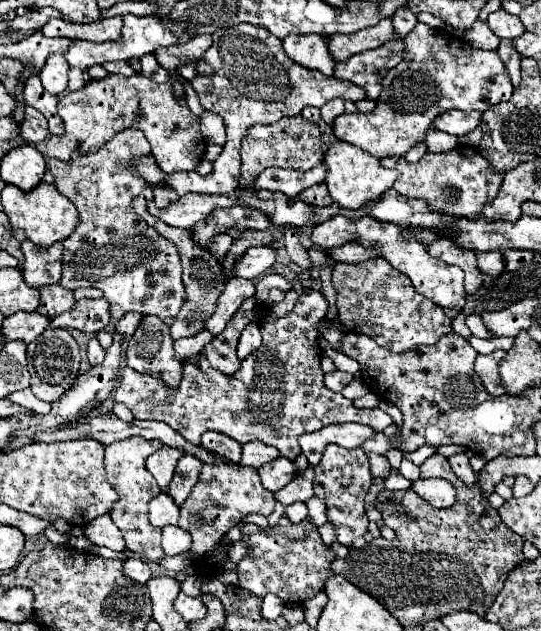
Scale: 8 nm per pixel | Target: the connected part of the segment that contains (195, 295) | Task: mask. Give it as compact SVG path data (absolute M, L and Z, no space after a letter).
M149 187L145 191L141 191L141 195L137 195L137 199L133 199L133 209L137 211L137 215L141 215L141 219L145 219L145 223L149 223L153 229L157 229L157 233L161 237L169 239L177 247L177 253L179 253L181 265L183 265L183 283L185 283L185 289L187 289L187 295L189 295L189 299L183 305L183 311L177 315L177 319L171 325L171 337L173 337L173 341L177 341L181 337L193 337L193 335L203 331L205 319L209 319L213 315L213 309L217 307L217 297L221 295L221 291L225 287L223 269L221 269L219 261L209 251L195 245L195 241L191 239L191 233L187 229L169 227L161 219L149 215L147 201L151 201L151 189Z

